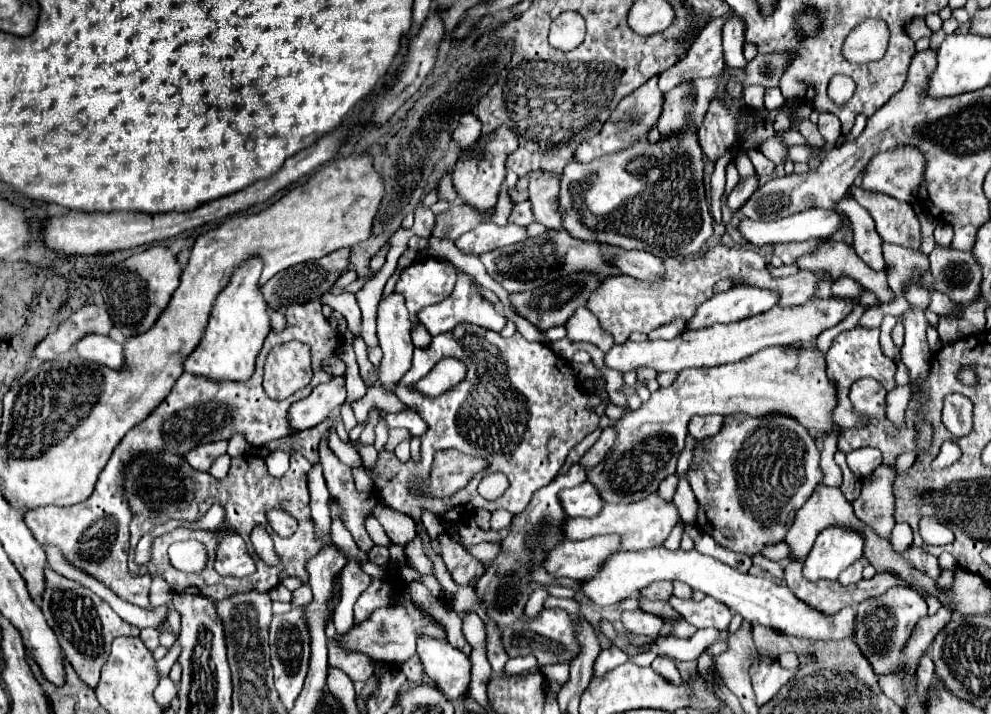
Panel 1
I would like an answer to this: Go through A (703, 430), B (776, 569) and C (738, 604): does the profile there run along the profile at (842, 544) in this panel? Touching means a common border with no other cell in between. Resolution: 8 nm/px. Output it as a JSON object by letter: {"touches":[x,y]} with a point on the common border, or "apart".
{"A":"apart","B":"apart","C":"apart"}

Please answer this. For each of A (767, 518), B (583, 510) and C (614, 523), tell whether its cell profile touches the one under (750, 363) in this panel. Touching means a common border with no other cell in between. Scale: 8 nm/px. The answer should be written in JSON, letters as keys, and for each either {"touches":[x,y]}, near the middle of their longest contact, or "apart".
{"A":{"touches":[776,414]},"B":{"touches":[596,490]},"C":{"touches":[631,502]}}

